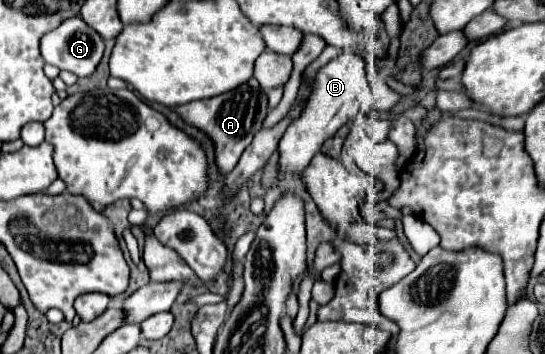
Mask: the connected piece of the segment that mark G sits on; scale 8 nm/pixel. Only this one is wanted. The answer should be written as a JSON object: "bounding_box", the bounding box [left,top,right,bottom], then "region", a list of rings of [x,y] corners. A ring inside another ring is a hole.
{"bounding_box":[41,17,103,77],"region":[[[71,17],[65,19],[65,23],[61,23],[57,29],[43,35],[41,55],[49,65],[71,71],[77,77],[89,77],[103,57],[103,39],[81,17]]]}

